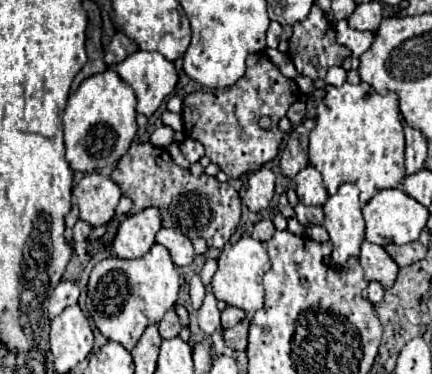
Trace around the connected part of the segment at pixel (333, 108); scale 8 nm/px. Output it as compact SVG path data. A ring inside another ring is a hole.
M344 82L340 88L326 86L326 96L320 100L316 108L316 128L310 132L308 156L310 156L310 164L318 168L318 172L322 174L328 194L334 194L340 184L352 182L360 188L360 202L366 204L378 190L398 188L406 176L404 148L406 142L400 124L398 98L394 92L380 94L366 82L360 82L358 86Z

